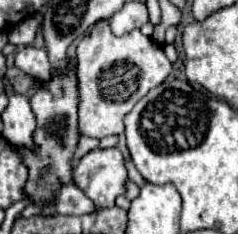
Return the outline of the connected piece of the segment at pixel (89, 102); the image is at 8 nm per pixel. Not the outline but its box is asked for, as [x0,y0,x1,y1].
[76,20,172,138]

